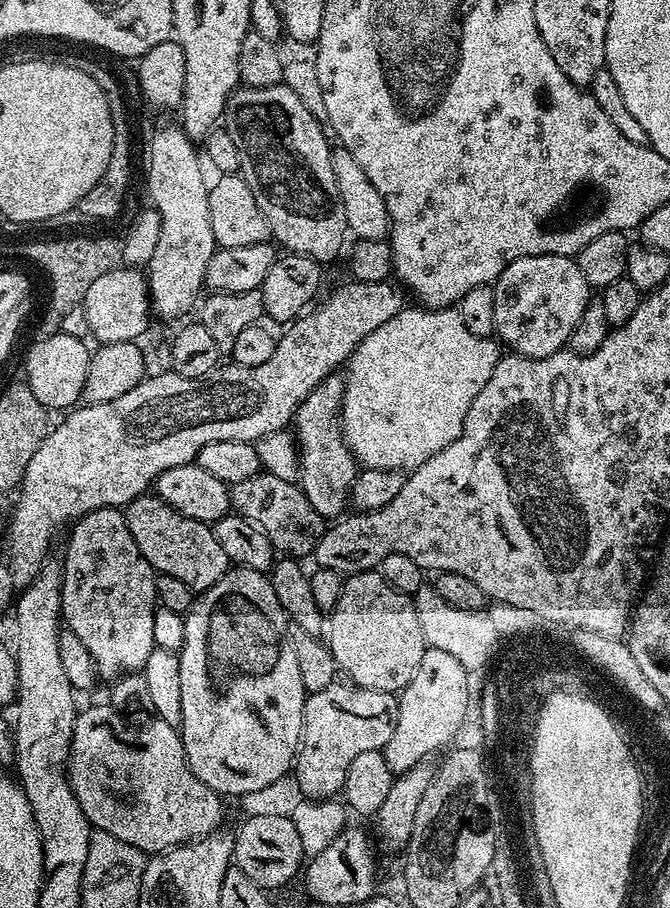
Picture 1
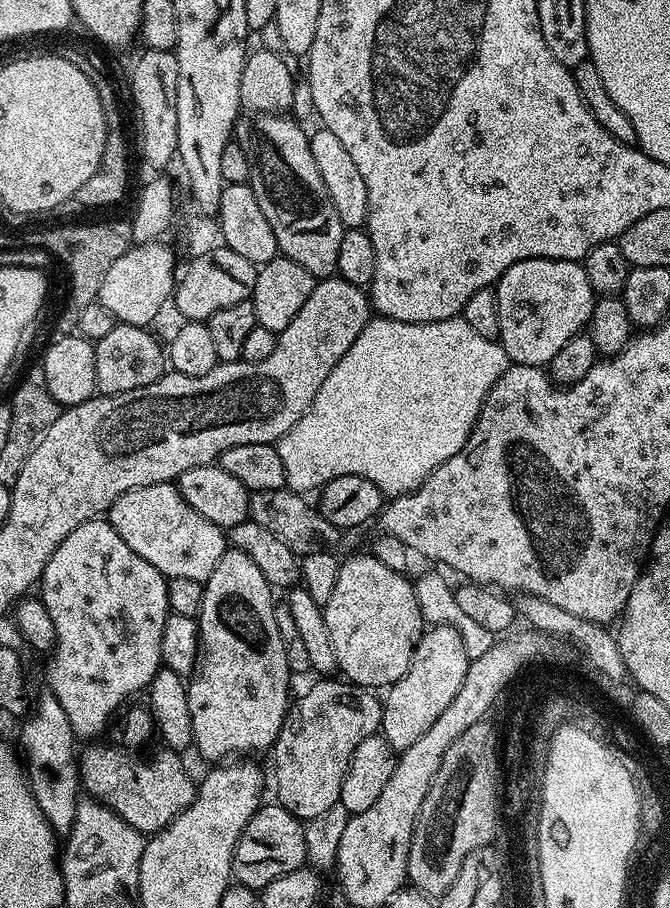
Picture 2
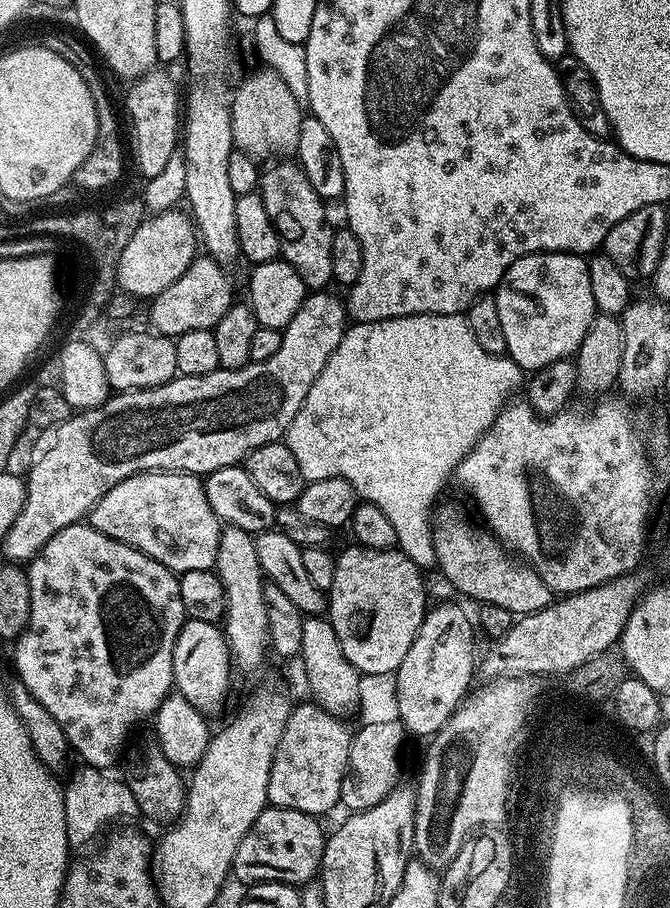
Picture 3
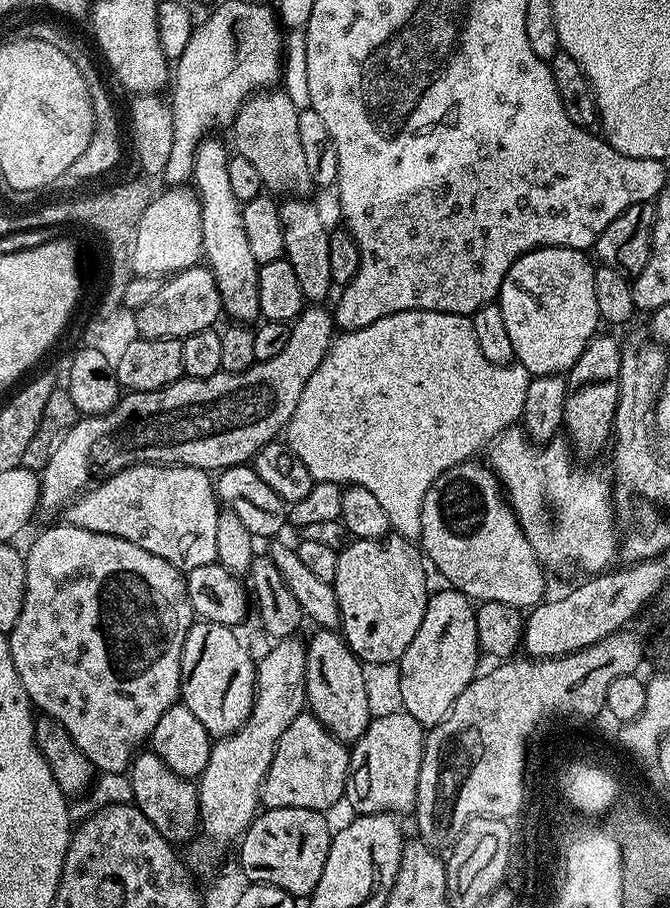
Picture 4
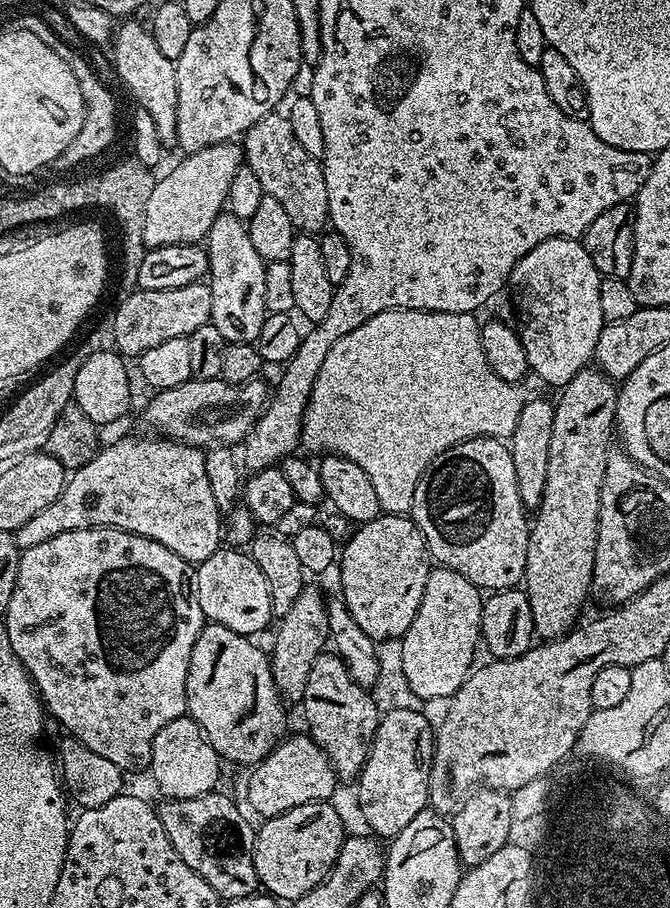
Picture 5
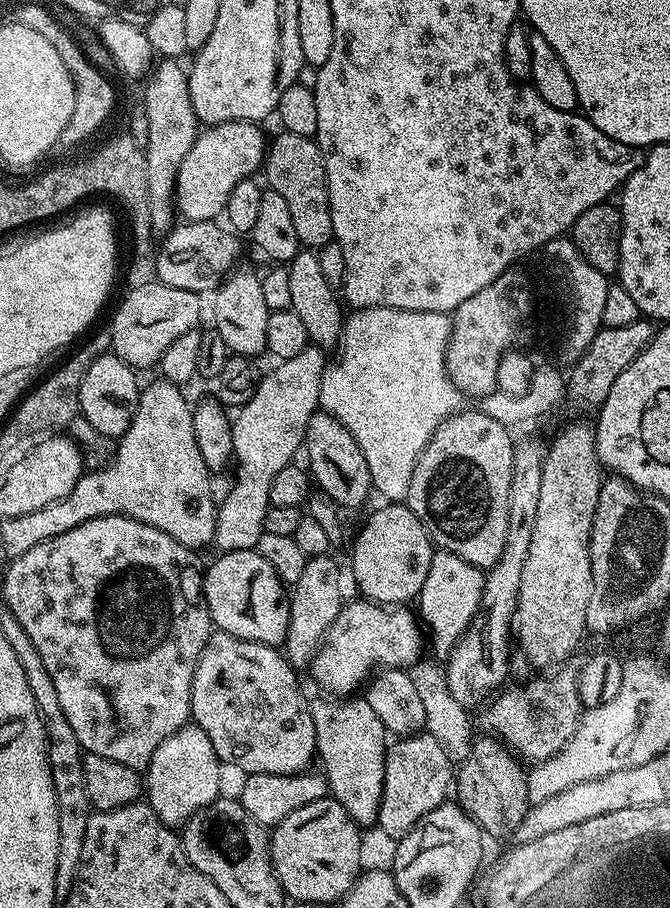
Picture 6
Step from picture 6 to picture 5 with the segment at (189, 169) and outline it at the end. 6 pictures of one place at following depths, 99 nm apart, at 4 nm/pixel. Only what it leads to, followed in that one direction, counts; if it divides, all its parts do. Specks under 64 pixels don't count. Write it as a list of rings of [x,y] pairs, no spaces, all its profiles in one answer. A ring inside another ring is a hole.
[[[239,143],[215,144],[197,152],[187,153],[168,173],[157,179],[154,190],[150,190],[150,202],[146,202],[144,243],[149,249],[166,247],[171,244],[200,244],[214,226],[214,218],[225,211],[228,191],[234,174],[242,167],[242,148]]]

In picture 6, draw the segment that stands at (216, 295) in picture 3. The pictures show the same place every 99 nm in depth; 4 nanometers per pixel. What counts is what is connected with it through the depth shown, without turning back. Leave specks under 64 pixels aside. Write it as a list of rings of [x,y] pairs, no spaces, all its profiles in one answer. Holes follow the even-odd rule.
[[[140,282],[124,296],[124,301],[112,316],[111,355],[122,358],[137,370],[155,369],[162,354],[170,347],[170,342],[182,338],[182,334],[193,331],[200,320],[200,300],[197,293],[190,290],[174,289],[159,282]]]

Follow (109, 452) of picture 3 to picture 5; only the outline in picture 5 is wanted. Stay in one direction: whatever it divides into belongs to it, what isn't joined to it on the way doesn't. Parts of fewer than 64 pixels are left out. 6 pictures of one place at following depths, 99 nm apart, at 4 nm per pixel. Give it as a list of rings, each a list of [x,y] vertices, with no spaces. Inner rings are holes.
[[[263,379],[249,380],[246,384],[228,384],[219,380],[187,380],[182,386],[161,388],[156,396],[144,408],[144,420],[153,428],[155,435],[182,444],[190,444],[193,448],[207,450],[213,446],[236,446],[248,435],[256,425],[257,418],[270,399],[270,388],[263,384]]]

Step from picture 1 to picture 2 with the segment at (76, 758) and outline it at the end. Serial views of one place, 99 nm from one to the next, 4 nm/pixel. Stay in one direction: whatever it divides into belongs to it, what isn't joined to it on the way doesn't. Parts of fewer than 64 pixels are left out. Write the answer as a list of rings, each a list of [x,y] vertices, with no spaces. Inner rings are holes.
[[[92,742],[78,756],[80,782],[91,799],[101,802],[114,814],[121,816],[134,830],[143,834],[163,832],[194,802],[197,781],[184,769],[181,757],[171,750],[163,750],[149,760],[131,756],[123,747],[111,748],[104,742]]]

